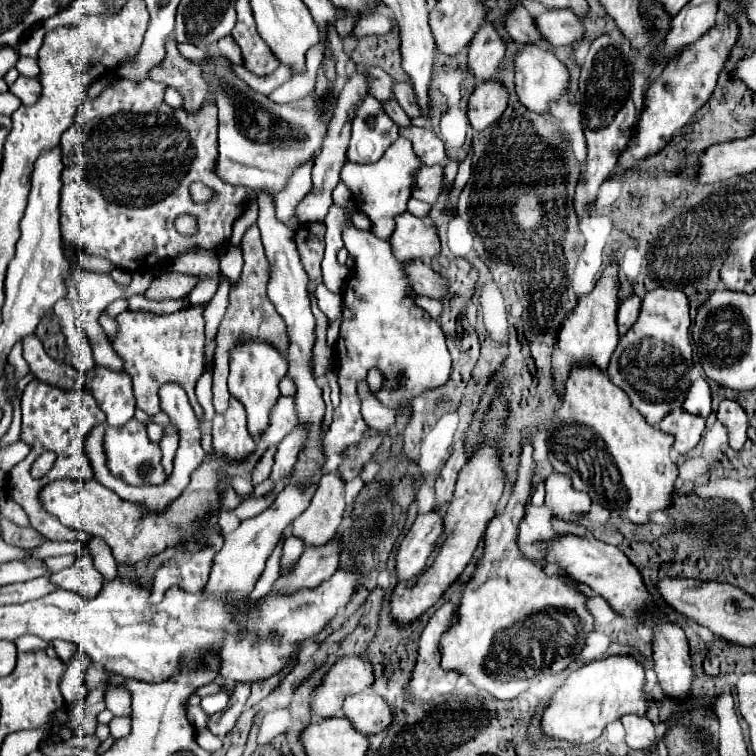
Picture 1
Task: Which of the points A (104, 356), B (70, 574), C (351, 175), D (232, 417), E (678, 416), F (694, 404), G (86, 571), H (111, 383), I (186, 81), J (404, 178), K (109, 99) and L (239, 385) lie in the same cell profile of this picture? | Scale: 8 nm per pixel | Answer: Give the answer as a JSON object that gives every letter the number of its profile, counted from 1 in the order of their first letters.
{"A":1,"B":2,"C":3,"D":4,"E":5,"F":6,"G":2,"H":7,"I":8,"J":3,"K":9,"L":10}

